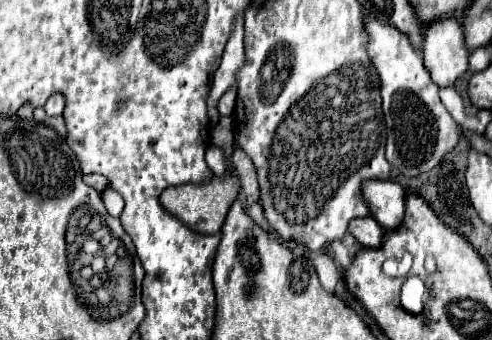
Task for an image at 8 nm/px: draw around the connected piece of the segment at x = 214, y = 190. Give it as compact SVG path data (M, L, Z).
M226 173L224 177L212 177L210 183L206 185L194 185L194 183L186 183L186 185L176 185L176 187L168 187L162 191L160 195L160 205L174 215L176 219L180 219L190 231L206 235L206 233L218 233L224 217L228 215L228 209L232 205L232 201L238 197L240 191L240 181L236 175Z

